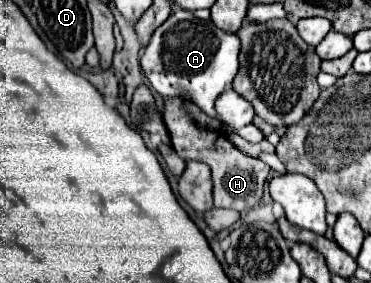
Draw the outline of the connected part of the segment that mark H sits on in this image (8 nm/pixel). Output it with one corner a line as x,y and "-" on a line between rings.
178,98
166,100
164,124
170,132
172,146
182,160
198,160
198,162
204,162
210,166
216,208
230,208
230,210
242,212
242,210
248,210
256,202
256,198
262,196
262,188
264,188
270,168
262,160
242,154
236,146
232,146
228,142
228,138
222,132
212,132
212,130
194,126
192,120
182,110
182,100
178,100

